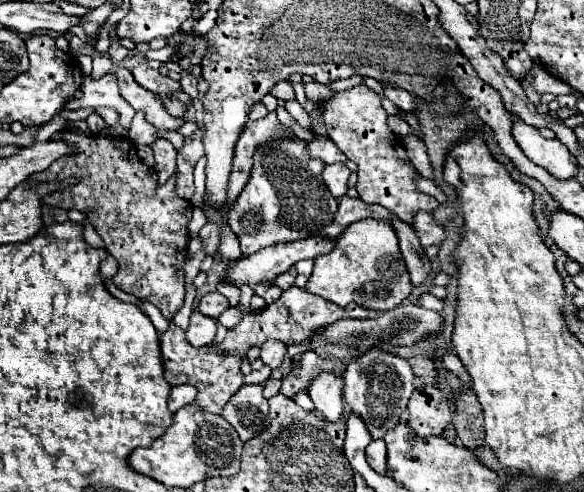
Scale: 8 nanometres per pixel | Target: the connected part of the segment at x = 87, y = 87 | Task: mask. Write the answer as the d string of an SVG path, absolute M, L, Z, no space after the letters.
M107 74L99 80L91 78L91 76L83 76L81 82L81 98L73 98L67 102L67 110L79 110L79 108L97 108L97 106L109 106L115 108L119 112L119 122L129 128L135 110L119 96L119 88L117 88L117 80L115 76Z

